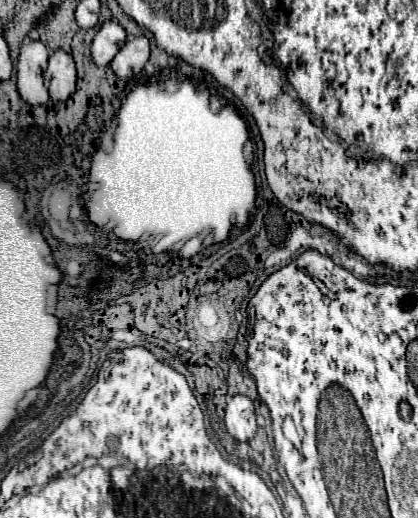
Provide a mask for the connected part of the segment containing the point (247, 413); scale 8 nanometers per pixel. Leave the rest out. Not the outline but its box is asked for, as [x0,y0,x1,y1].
[226,395,256,441]

